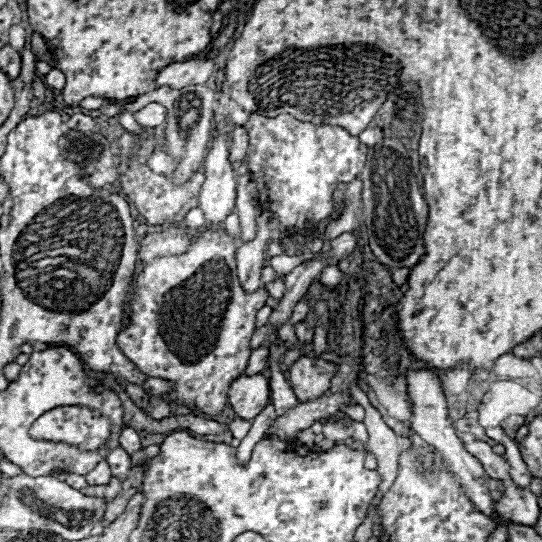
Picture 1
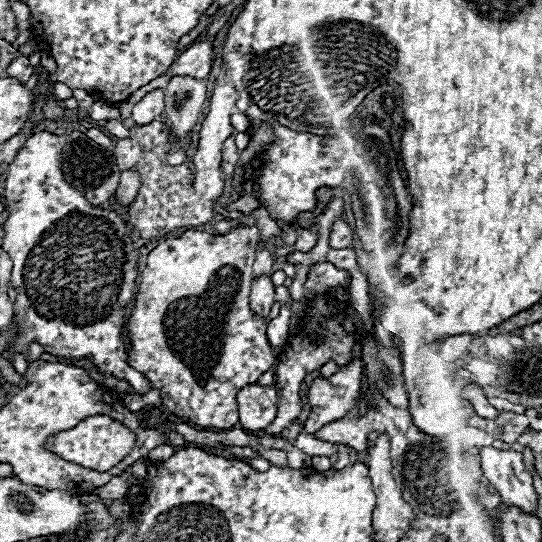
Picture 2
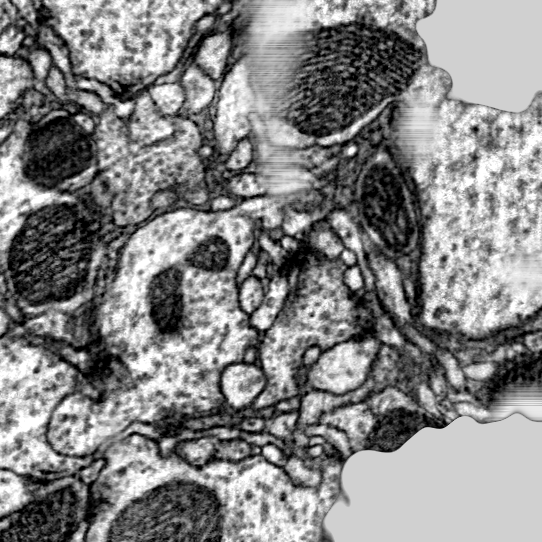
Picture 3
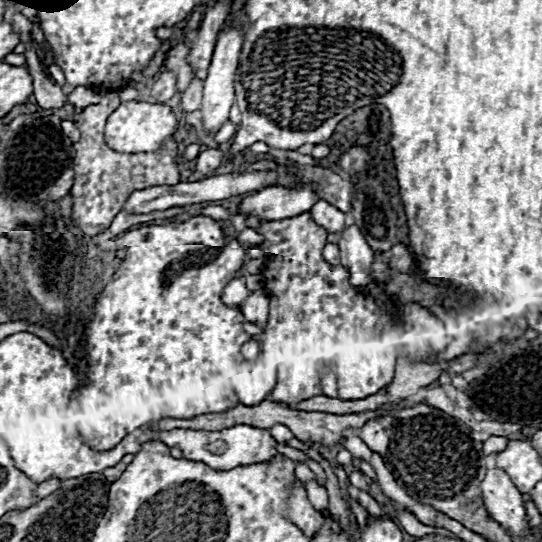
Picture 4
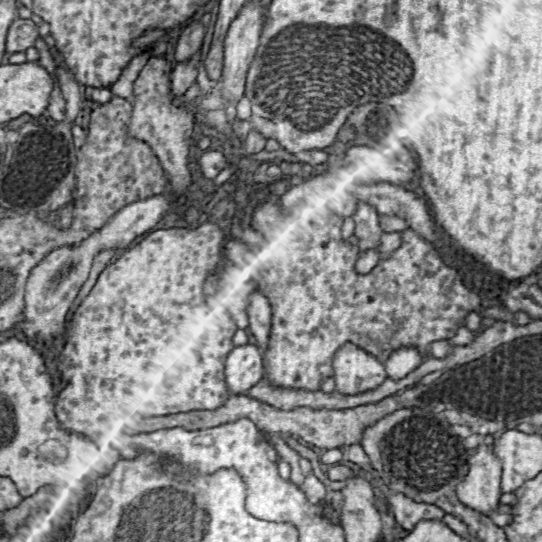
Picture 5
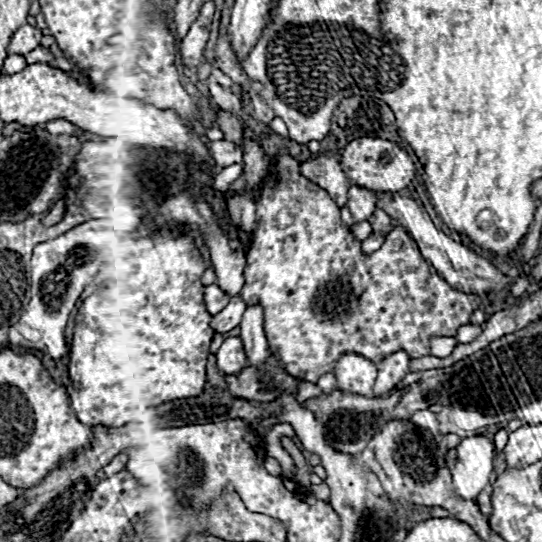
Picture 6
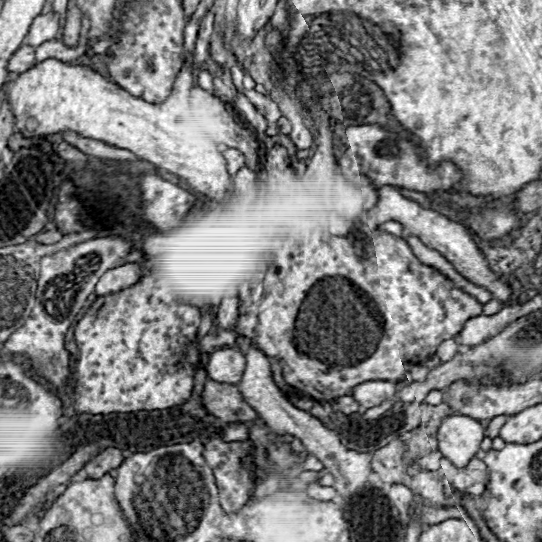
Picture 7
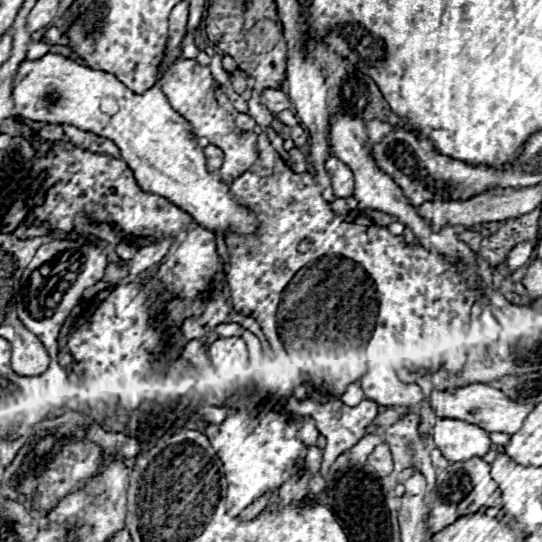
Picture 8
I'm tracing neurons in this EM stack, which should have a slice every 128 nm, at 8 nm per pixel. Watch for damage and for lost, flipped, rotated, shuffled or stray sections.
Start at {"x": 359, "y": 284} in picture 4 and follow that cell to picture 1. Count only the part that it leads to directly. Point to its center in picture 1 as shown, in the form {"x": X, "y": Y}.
{"x": 330, "y": 277}

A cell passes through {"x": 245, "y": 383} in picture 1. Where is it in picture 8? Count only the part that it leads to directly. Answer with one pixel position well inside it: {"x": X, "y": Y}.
{"x": 226, "y": 355}

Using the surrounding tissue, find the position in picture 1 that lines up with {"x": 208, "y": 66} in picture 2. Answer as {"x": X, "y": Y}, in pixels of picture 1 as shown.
{"x": 216, "y": 66}

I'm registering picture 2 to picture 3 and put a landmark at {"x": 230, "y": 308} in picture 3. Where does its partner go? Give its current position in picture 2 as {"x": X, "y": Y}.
{"x": 241, "y": 324}

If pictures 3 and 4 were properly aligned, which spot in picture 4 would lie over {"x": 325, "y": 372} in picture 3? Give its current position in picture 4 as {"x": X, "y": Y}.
{"x": 339, "y": 377}

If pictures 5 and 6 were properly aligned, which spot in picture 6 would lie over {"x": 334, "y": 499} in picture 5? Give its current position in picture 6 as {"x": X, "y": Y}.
{"x": 328, "y": 502}

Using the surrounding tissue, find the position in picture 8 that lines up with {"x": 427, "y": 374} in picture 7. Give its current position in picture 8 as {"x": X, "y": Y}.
{"x": 433, "y": 383}

